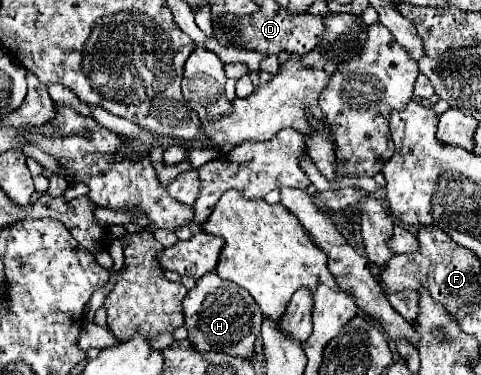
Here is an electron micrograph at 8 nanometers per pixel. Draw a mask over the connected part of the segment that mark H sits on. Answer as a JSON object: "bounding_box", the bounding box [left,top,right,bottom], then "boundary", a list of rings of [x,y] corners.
{"bounding_box":[183,273,263,357],"boundary":[[[207,273],[197,281],[197,287],[183,299],[185,325],[189,329],[189,341],[197,351],[221,351],[233,357],[247,357],[247,335],[259,333],[263,313],[255,307],[255,301],[239,285],[221,279],[217,273]]]}

